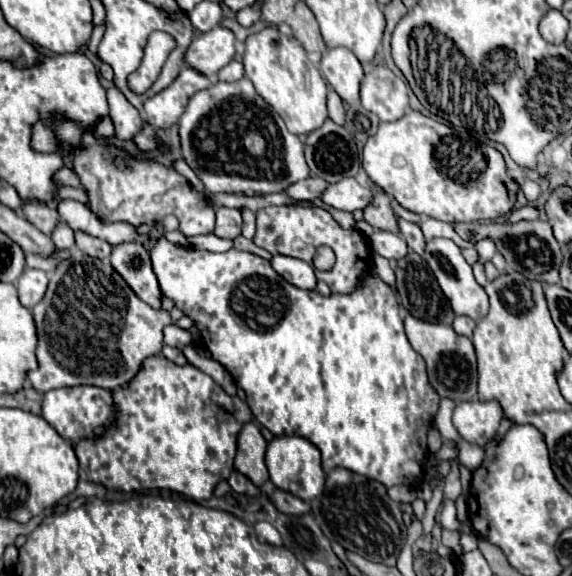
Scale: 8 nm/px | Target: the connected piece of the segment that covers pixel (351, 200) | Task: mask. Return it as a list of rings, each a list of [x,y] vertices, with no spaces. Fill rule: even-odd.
[[[342,178],[340,182],[330,184],[322,192],[324,204],[338,210],[346,210],[346,212],[362,210],[370,200],[372,200],[372,190],[360,186],[354,178]]]

